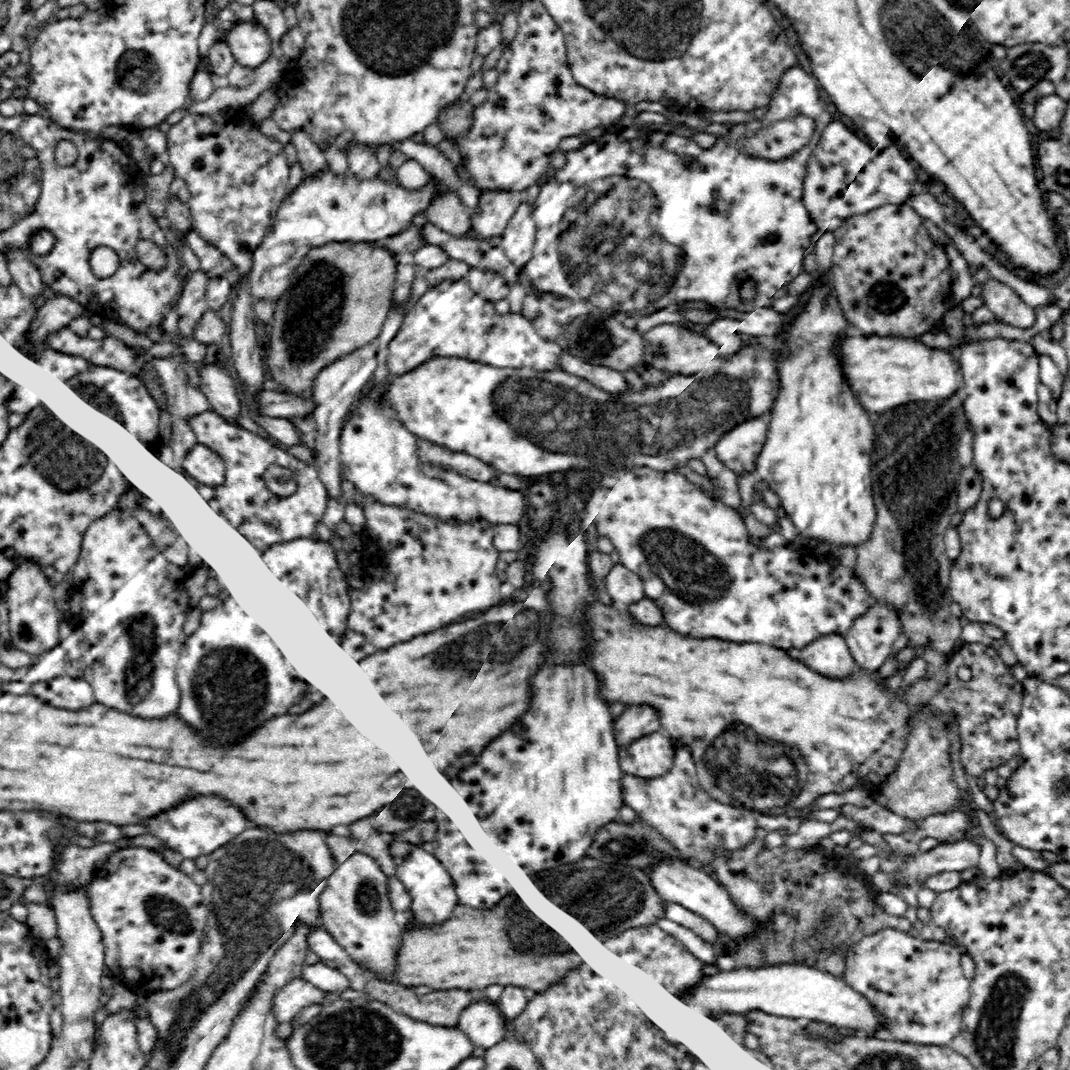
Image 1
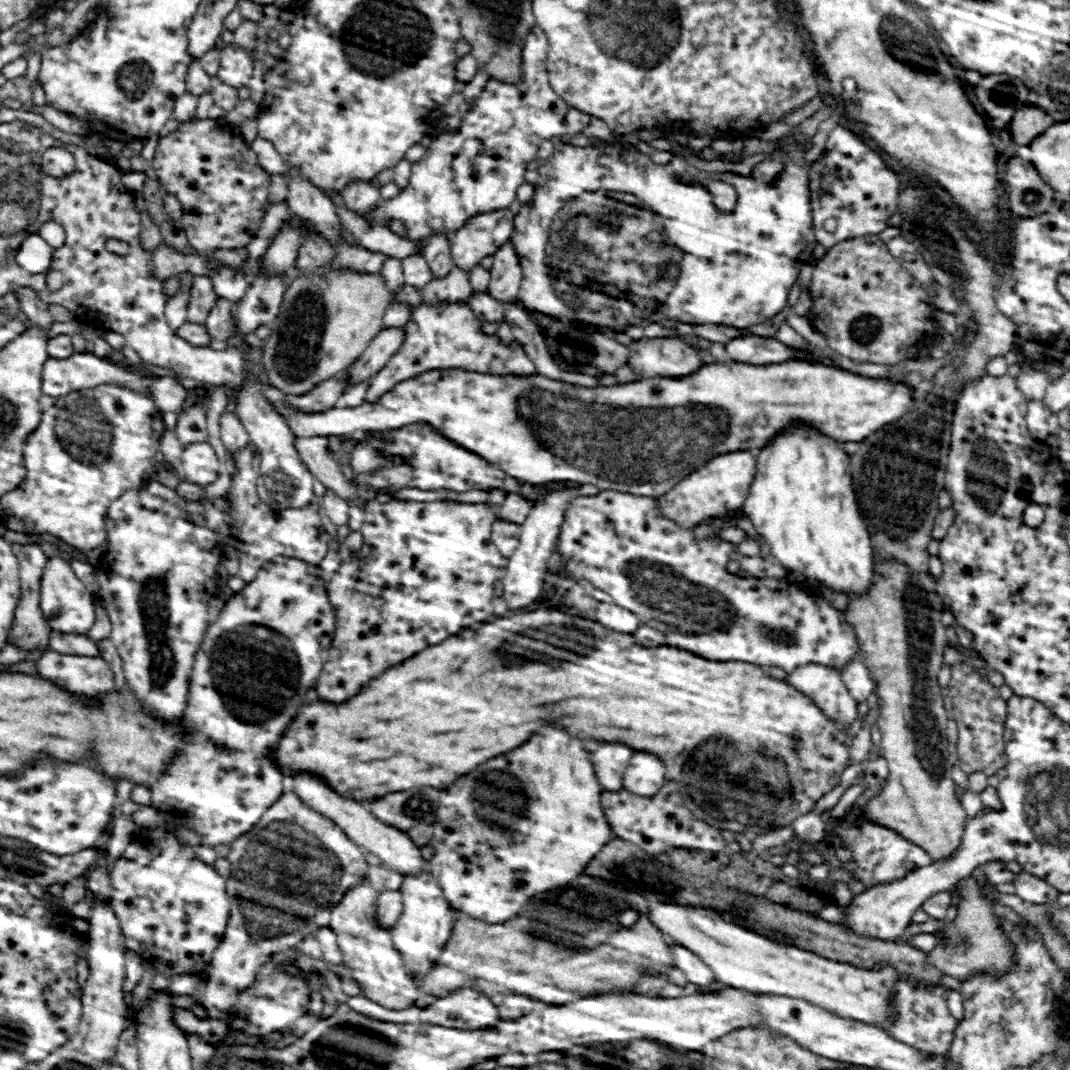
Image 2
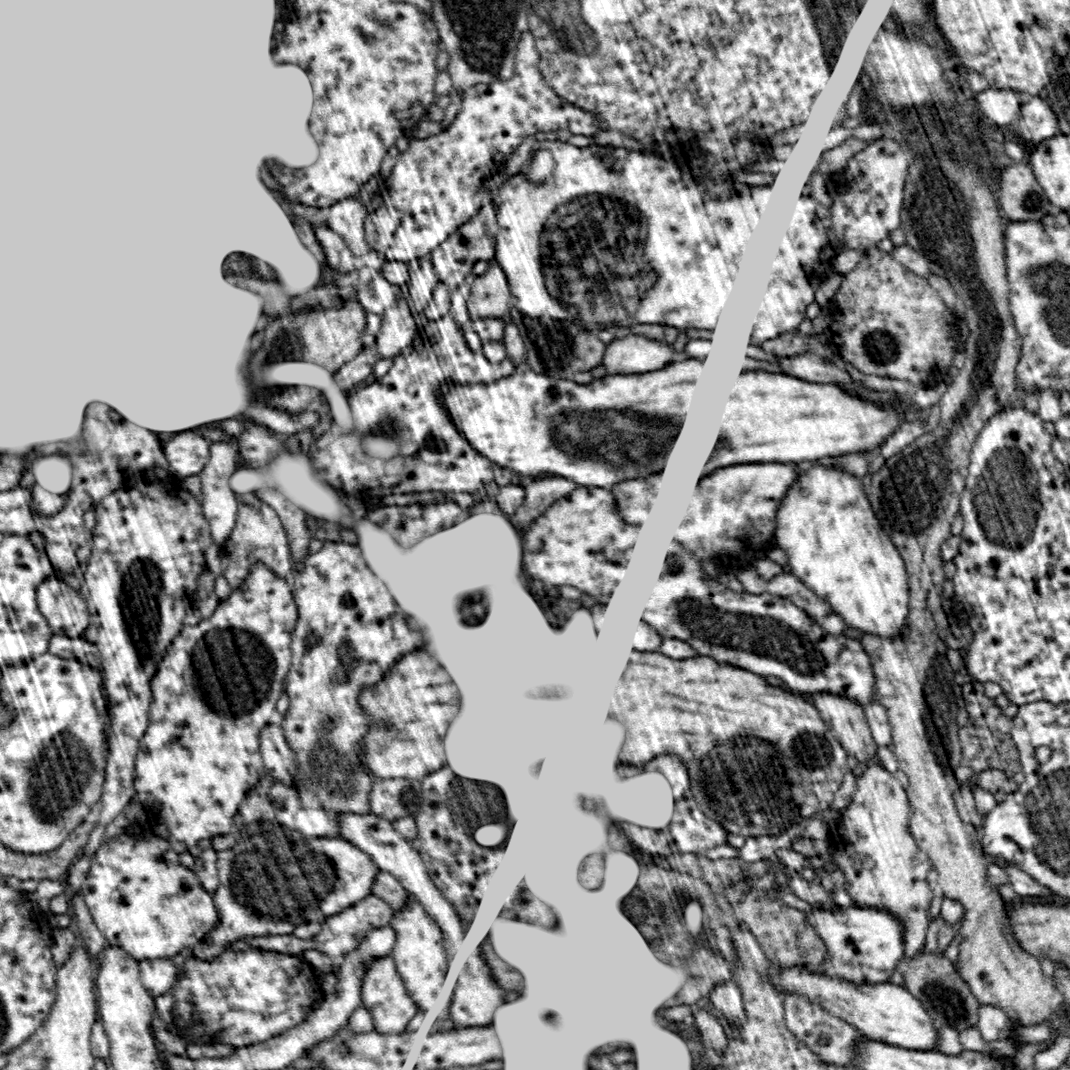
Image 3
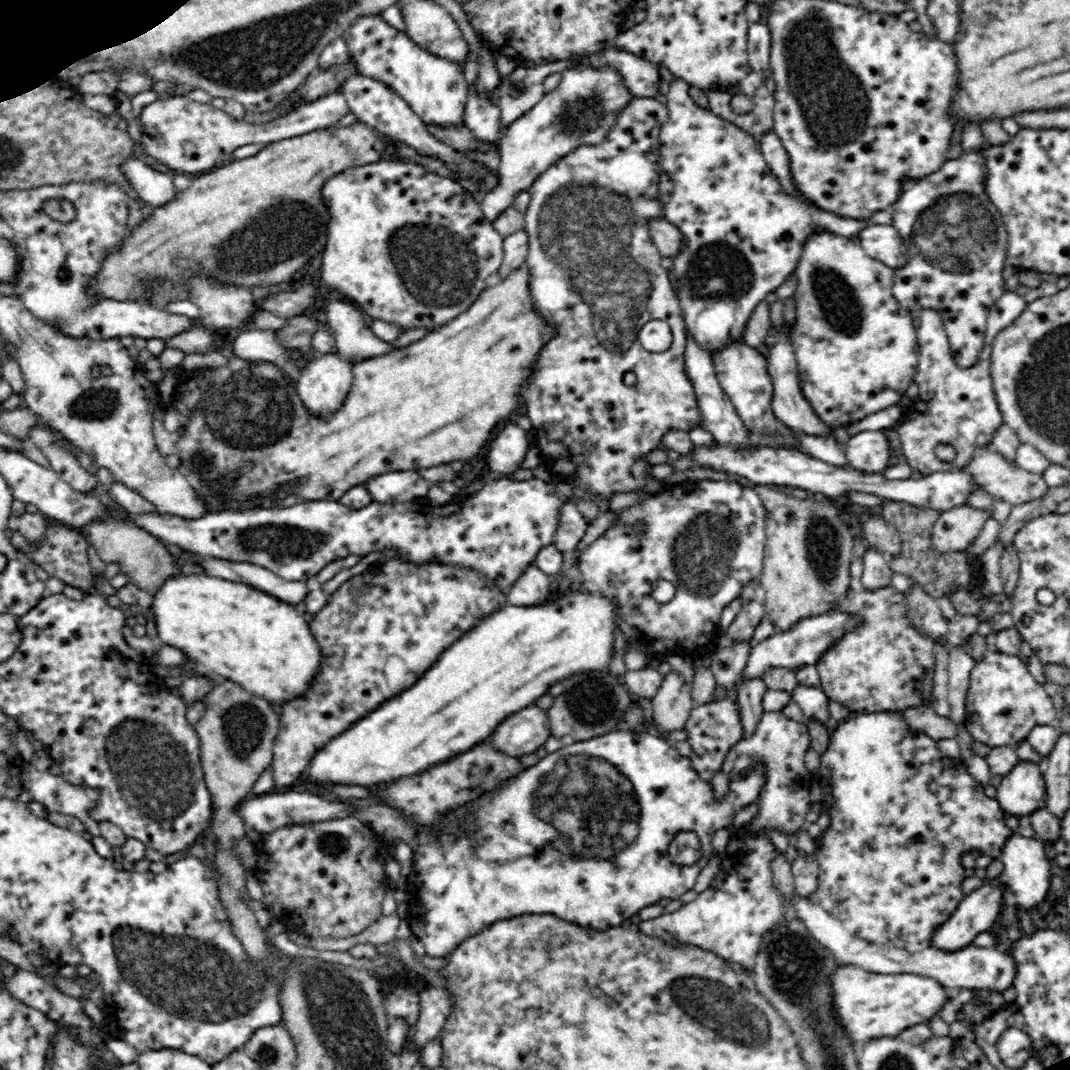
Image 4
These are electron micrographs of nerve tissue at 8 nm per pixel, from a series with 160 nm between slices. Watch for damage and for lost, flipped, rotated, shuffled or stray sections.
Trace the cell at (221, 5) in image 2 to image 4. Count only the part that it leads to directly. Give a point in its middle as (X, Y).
(1058, 764)

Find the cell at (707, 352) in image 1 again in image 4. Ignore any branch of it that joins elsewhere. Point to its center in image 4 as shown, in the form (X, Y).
(524, 732)

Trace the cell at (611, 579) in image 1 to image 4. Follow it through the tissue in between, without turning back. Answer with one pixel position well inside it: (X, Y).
(397, 486)

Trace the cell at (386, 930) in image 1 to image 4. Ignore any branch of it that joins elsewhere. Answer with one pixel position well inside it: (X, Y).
(429, 25)

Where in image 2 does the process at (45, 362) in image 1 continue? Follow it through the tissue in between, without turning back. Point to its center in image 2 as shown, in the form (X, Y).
(80, 371)

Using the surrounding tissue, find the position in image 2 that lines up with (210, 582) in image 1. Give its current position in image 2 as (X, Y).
(232, 557)

